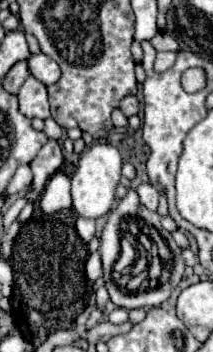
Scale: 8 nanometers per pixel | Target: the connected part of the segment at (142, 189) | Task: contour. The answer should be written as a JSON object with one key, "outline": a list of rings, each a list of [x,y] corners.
{"outline":[[[141,183],[141,185],[137,187],[137,193],[139,193],[139,197],[141,197],[141,203],[143,203],[147,209],[151,209],[151,211],[157,209],[159,191],[157,191],[155,185],[151,185],[151,183]]]}

